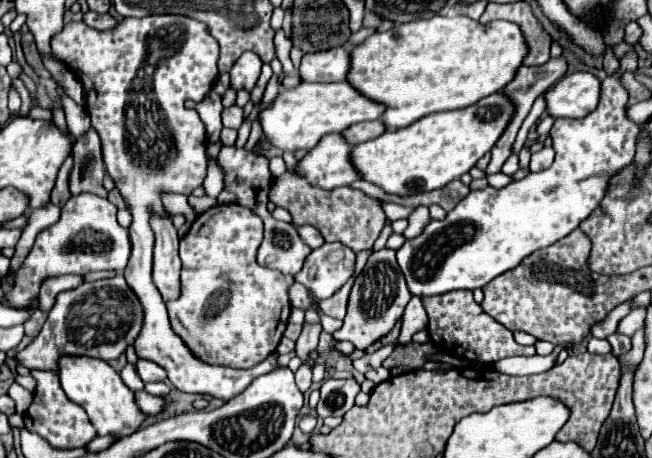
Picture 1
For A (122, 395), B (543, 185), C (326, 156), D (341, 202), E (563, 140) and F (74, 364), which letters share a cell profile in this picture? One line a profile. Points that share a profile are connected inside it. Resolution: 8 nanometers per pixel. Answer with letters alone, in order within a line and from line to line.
A F
B E
C
D

